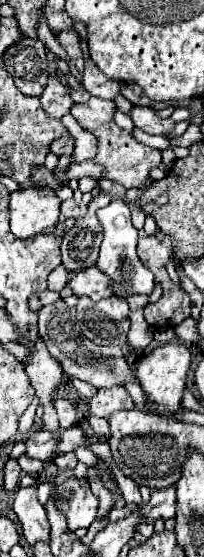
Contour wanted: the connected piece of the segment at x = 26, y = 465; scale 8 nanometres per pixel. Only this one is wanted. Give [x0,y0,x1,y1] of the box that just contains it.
[17,454,45,476]

